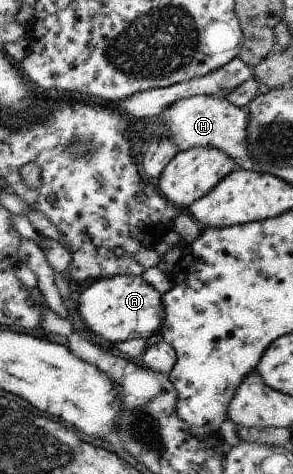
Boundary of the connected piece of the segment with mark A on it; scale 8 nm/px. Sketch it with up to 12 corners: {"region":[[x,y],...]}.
{"region":[[141,275],[99,278],[78,307],[111,345],[147,339],[165,319]]}

